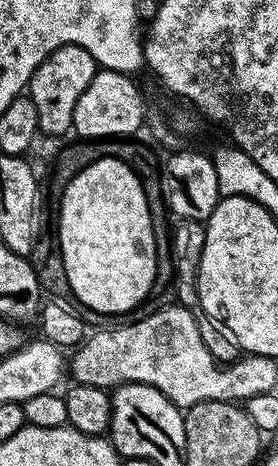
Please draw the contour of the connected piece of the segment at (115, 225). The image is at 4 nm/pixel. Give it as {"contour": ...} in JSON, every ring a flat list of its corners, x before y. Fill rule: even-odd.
{"contour":[[98,158,96,162,91,162,84,166,71,181,60,191,61,198,65,203,61,206,61,215,57,218,57,238,61,241,61,266,65,269,65,278,69,281,69,286,73,289,73,294,89,310,94,310,97,314,125,314,128,310,133,310,149,294,149,289,153,286,153,281,159,278,157,273,157,245,155,236,151,228,151,212,147,204,147,196,141,181,137,179,136,172,131,169,120,158]]}

